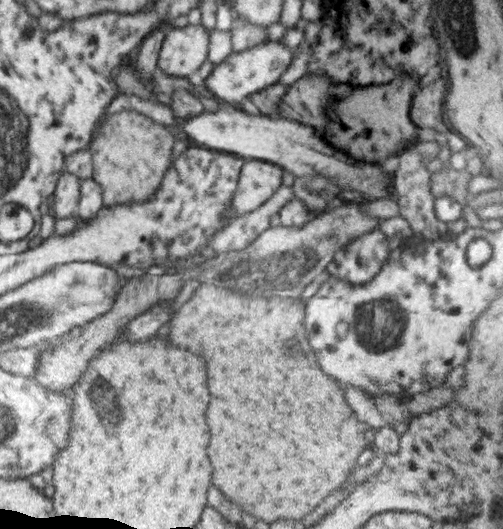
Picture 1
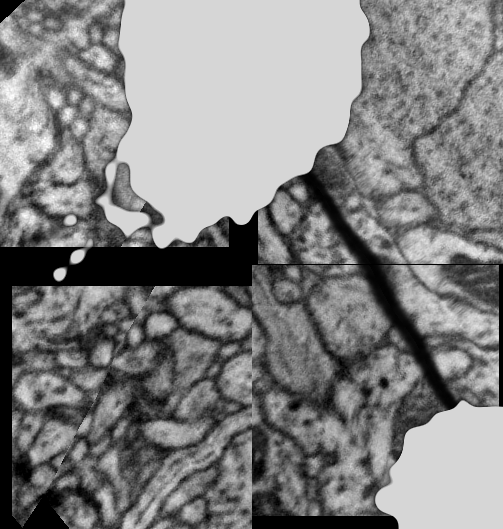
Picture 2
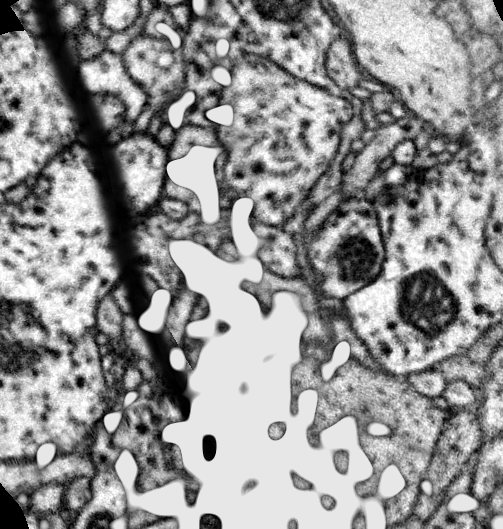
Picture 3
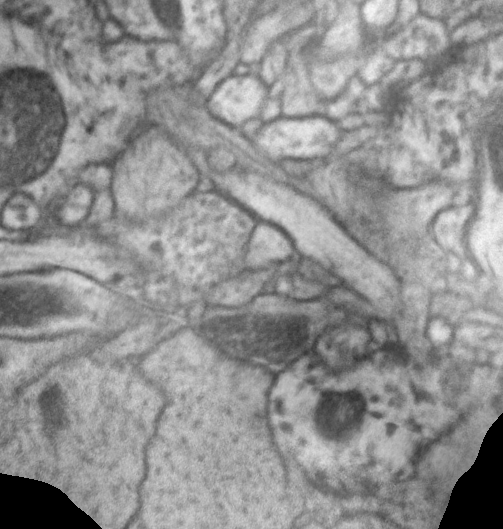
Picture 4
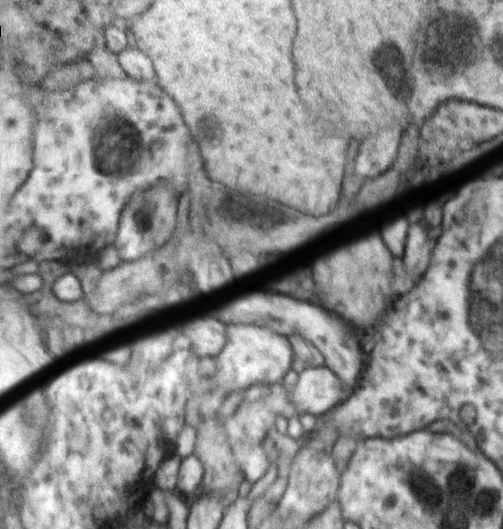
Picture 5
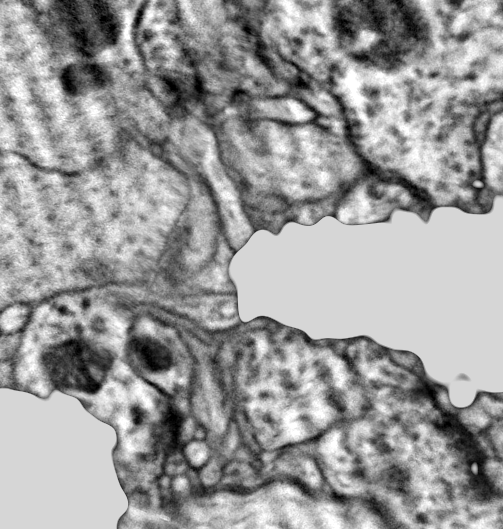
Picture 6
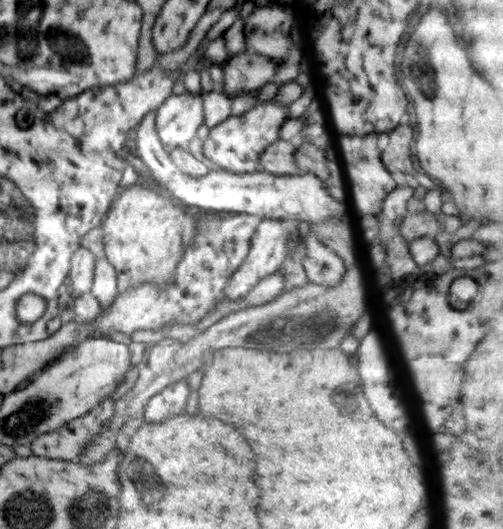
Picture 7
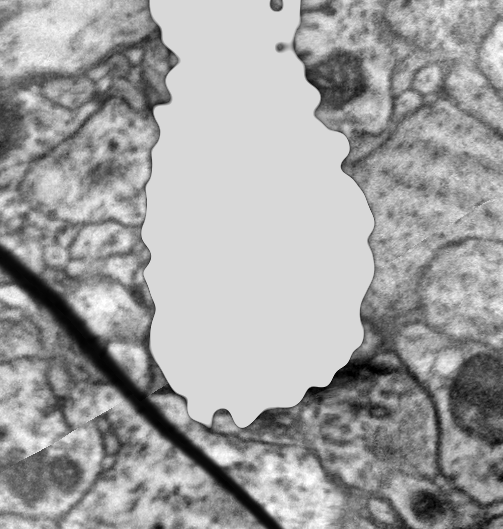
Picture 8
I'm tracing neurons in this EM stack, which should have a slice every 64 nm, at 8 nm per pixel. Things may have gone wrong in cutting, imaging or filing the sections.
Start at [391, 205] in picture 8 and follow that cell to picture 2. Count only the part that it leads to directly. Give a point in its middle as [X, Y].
[415, 33]

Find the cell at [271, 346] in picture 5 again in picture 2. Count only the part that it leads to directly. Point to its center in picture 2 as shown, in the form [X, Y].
[207, 310]

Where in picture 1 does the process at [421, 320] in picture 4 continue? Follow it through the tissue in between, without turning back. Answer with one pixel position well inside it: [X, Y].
[416, 203]

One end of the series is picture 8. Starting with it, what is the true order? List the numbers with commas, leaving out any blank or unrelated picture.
8, 3, 6, 5, 7, 1, 4, 2

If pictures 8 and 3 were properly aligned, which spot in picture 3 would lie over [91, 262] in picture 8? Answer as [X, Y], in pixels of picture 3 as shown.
[174, 152]

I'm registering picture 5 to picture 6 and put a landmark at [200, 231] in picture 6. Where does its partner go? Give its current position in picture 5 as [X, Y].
[284, 233]

